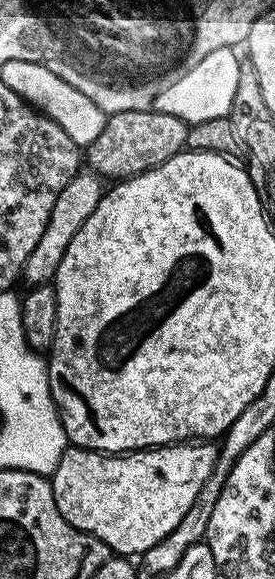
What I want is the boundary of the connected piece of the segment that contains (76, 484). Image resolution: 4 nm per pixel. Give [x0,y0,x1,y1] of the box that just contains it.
[52,443,218,554]

